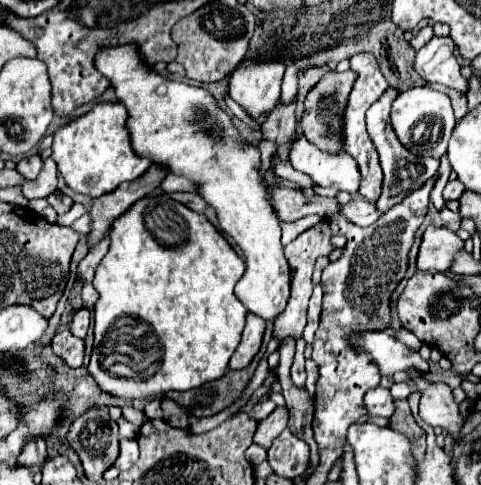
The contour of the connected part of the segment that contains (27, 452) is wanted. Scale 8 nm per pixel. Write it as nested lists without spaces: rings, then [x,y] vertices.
[[[43,437],[29,441],[29,443],[23,447],[21,455],[19,455],[19,465],[21,465],[21,467],[39,469],[39,467],[43,467],[45,461],[47,461],[47,447],[45,447],[45,439],[43,439]]]

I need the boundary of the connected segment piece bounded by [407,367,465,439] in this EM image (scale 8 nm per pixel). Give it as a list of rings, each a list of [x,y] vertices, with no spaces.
[[[411,367],[407,373],[415,383],[417,391],[421,393],[419,401],[421,419],[431,427],[443,427],[449,433],[453,433],[455,439],[461,439],[459,431],[465,419],[459,415],[459,407],[451,395],[451,387],[447,383],[429,381],[427,371],[417,371],[415,367]]]

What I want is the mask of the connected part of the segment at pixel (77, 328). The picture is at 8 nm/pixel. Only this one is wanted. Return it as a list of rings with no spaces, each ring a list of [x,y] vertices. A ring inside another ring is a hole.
[[[83,307],[83,309],[79,309],[75,315],[73,315],[73,321],[71,321],[71,325],[69,325],[69,329],[71,329],[71,333],[75,335],[75,337],[85,337],[85,333],[87,333],[87,327],[89,327],[89,321],[91,321],[91,315],[89,315],[89,311]]]

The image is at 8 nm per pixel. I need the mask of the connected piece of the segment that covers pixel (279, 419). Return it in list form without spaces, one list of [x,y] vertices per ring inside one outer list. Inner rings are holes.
[[[275,409],[275,413],[271,413],[267,419],[259,423],[255,433],[255,443],[261,445],[263,449],[269,449],[273,439],[287,427],[287,419],[289,419],[287,409]]]

